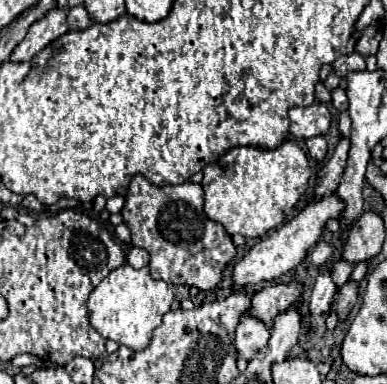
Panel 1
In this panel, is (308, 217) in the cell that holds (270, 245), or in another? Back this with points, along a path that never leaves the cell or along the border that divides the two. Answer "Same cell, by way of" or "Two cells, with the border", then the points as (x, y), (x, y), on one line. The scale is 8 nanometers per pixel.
Same cell, by way of (289, 230)

